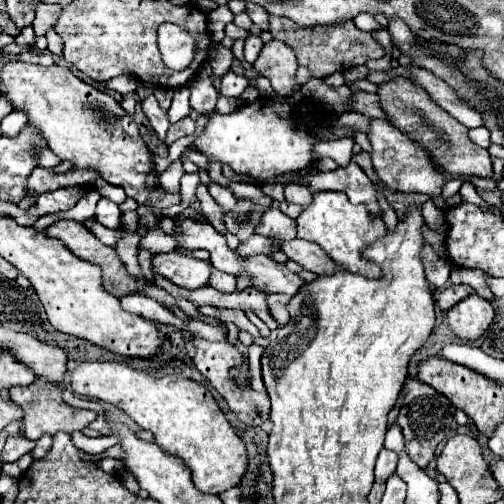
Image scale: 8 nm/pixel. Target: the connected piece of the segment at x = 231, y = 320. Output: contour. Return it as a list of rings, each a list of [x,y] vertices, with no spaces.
[[[207,305],[198,307],[197,310],[201,315],[216,317],[224,323],[234,324],[240,330],[249,332],[253,336],[254,343],[261,345],[263,348],[266,348],[270,344],[270,342],[272,342],[277,337],[278,334],[279,329],[275,329],[271,331],[271,335],[263,338],[260,335],[257,327],[247,318],[245,313],[241,310],[220,309]]]

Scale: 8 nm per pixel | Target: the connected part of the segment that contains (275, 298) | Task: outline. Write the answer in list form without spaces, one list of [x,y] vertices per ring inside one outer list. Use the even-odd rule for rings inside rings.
[[[269,294],[269,310],[271,310],[271,314],[273,314],[273,318],[281,324],[281,326],[285,326],[287,322],[289,322],[289,312],[287,312],[287,304],[289,304],[289,296],[285,296],[285,294]]]

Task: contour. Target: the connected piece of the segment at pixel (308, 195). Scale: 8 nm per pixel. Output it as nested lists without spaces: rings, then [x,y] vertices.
[[[287,184],[285,186],[285,200],[291,204],[305,206],[305,204],[309,204],[311,198],[313,198],[313,192],[303,184]]]

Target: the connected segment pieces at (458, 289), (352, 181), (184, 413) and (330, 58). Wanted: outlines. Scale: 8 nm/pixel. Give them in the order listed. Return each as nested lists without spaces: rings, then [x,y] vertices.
[[[459,284],[459,286],[447,286],[445,290],[441,290],[441,294],[439,294],[439,298],[437,298],[437,304],[439,304],[439,308],[441,310],[449,310],[449,308],[453,308],[459,300],[463,300],[465,296],[469,296],[469,294],[475,294],[475,290],[471,288],[471,286],[467,286],[467,284]]]
[[[355,162],[353,166],[337,168],[333,172],[319,172],[315,178],[309,180],[309,188],[313,192],[345,192],[351,204],[365,204],[371,216],[383,216],[383,210],[377,202],[379,192],[375,184]]]
[[[83,362],[71,374],[73,392],[121,408],[139,428],[155,436],[155,444],[181,458],[193,474],[199,492],[221,494],[237,486],[247,472],[247,448],[229,424],[213,394],[191,378],[153,378],[119,362]]]
[[[269,16],[269,32],[273,38],[285,42],[291,46],[297,54],[299,66],[307,66],[315,78],[325,78],[333,72],[345,72],[353,66],[361,66],[367,60],[383,58],[385,50],[383,46],[371,36],[371,32],[359,30],[353,20],[341,24],[341,26],[313,26],[313,28],[301,28],[289,18]]]

